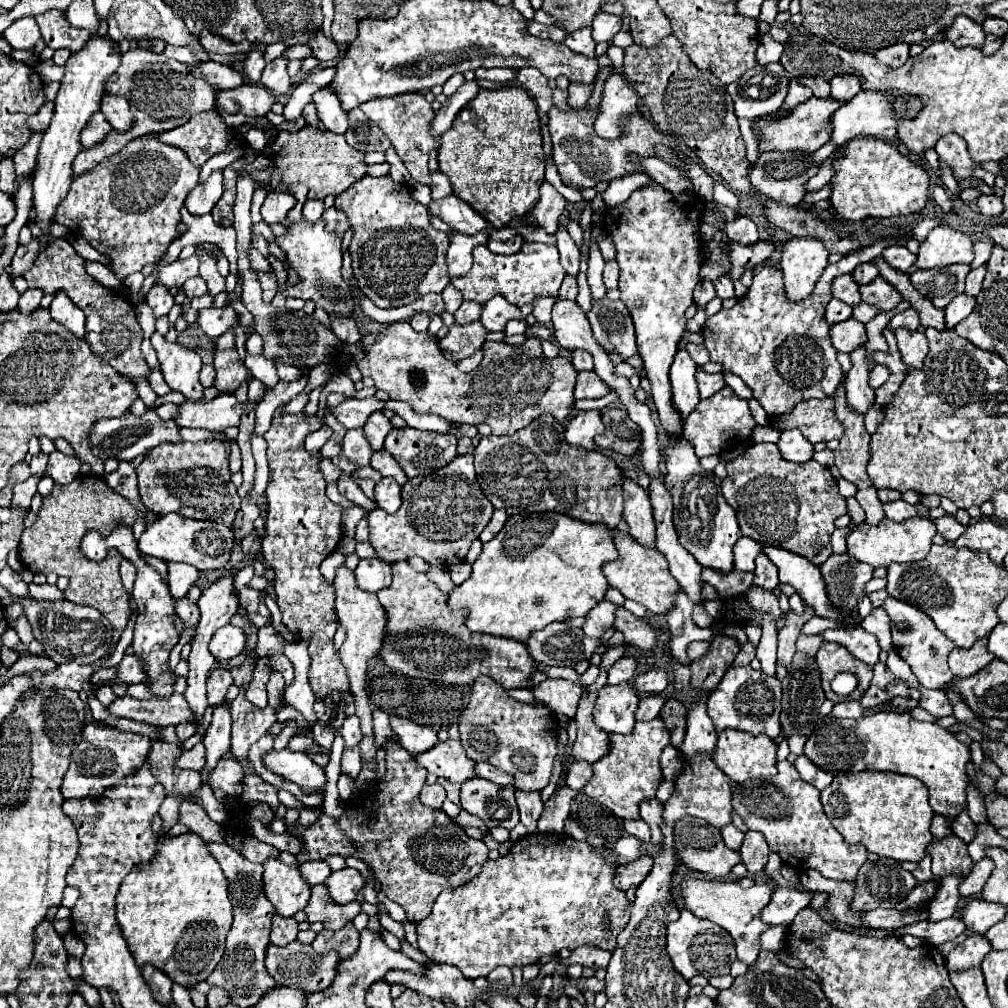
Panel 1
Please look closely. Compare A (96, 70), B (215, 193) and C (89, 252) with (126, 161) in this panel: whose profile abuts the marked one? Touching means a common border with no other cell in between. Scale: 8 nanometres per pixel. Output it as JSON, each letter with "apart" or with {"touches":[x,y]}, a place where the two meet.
{"A":{"touches":[62,200]},"B":{"touches":[188,194]},"C":{"touches":[94,247]}}

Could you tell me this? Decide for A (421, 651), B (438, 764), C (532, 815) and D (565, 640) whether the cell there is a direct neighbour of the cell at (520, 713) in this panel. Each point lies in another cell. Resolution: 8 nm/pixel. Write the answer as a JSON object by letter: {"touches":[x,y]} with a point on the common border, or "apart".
{"A":{"touches":[492,679]},"B":{"touches":[465,751]},"C":{"touches":[528,791]},"D":"apart"}

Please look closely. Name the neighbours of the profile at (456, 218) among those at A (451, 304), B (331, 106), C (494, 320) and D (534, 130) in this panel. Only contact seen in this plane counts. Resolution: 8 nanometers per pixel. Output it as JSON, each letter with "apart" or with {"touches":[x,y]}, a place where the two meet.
{"A":"apart","B":"apart","C":"apart","D":{"touches":[473,208]}}

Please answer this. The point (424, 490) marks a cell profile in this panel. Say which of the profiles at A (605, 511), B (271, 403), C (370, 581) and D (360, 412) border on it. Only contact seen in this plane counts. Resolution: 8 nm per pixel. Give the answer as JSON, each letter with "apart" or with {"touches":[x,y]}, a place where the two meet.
{"A":{"touches":[479,485]},"B":"apart","C":{"touches":[385,561]},"D":"apart"}

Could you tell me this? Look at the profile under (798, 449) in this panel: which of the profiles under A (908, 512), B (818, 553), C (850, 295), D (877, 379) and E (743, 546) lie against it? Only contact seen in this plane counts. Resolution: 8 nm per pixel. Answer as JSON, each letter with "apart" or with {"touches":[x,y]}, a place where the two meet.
{"A":"apart","B":{"touches":[787,459]},"C":"apart","D":"apart","E":"apart"}

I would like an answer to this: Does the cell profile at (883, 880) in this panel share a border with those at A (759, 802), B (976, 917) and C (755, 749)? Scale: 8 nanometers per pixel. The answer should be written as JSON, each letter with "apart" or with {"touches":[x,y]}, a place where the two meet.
{"A":{"touches":[858,869]},"B":"apart","C":"apart"}

